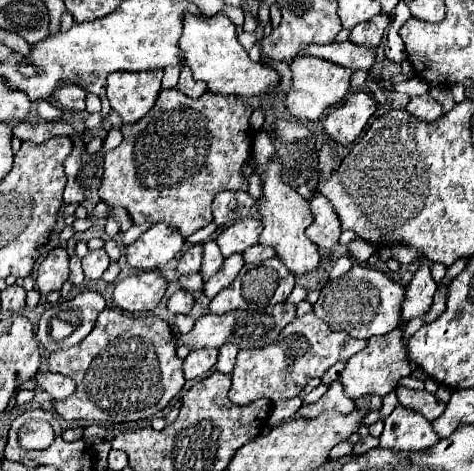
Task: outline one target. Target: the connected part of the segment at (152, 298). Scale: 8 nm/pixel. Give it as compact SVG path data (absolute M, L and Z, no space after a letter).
M141 271L115 283L113 301L117 307L137 313L153 311L167 291L167 279L159 271Z

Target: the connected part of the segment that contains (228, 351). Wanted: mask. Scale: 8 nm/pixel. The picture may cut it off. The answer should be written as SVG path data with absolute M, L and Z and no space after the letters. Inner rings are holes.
M223 345L223 349L219 349L219 357L217 357L217 371L221 373L231 373L233 365L235 365L235 357L237 357L237 345Z

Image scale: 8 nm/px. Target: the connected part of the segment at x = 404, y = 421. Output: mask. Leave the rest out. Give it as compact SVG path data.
M397 405L385 419L385 429L379 441L379 447L385 449L423 451L433 447L439 441L439 435L433 431L431 423L423 415Z

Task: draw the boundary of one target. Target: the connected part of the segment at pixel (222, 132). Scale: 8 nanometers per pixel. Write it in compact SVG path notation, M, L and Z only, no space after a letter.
M163 89L153 109L135 123L121 127L123 141L119 147L105 151L103 155L103 179L99 195L109 207L127 209L133 223L157 223L165 221L181 231L183 237L193 235L201 227L211 223L211 203L219 191L247 191L249 183L241 175L243 161L251 155L253 135L249 117L253 107L237 97L219 97L215 93L203 93L193 99L177 89Z

